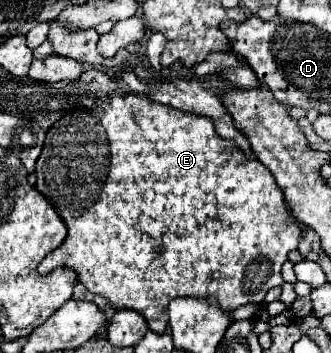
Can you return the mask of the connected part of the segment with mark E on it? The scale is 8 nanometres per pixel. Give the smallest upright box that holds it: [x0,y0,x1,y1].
[35,93,303,333]

